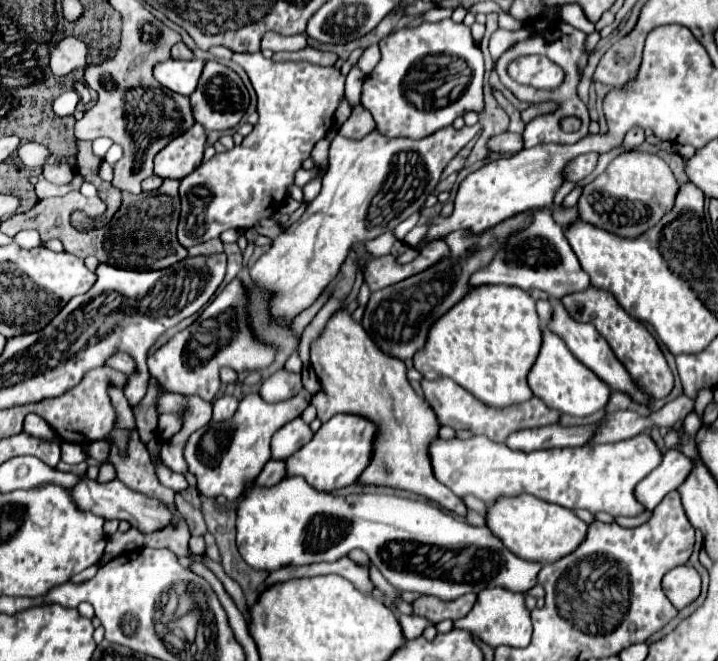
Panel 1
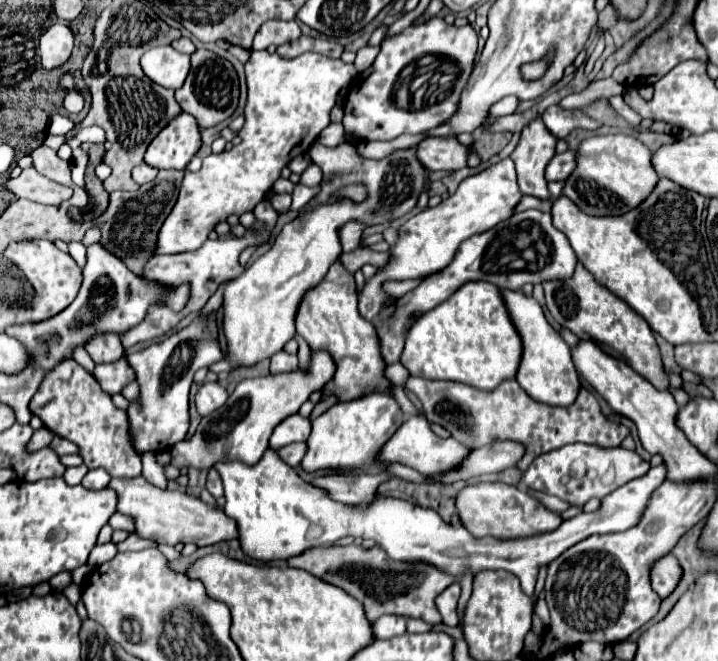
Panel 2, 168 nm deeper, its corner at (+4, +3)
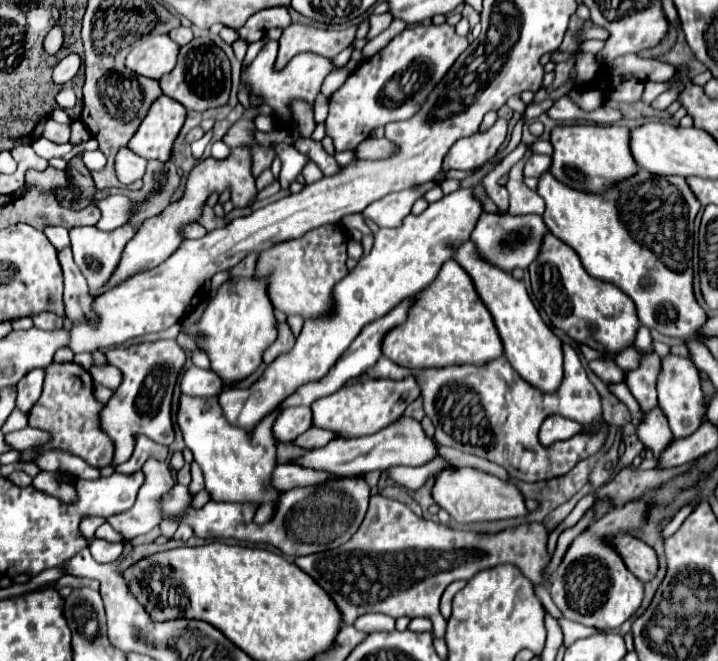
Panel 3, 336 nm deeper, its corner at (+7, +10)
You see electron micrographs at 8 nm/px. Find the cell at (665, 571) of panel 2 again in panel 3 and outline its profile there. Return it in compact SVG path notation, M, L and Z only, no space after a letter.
M614 536L610 538L616 550L620 552L624 564L628 570L642 582L650 582L658 572L658 554L654 548L650 548L646 542L634 538L634 536Z

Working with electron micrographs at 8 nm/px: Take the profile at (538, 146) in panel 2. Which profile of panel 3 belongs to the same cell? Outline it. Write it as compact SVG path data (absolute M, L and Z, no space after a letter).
M528 148L526 156L516 162L508 174L508 182L506 188L510 192L510 214L544 214L544 200L538 196L536 190L530 190L524 184L524 172L522 172L522 164L526 162L526 158L530 158L534 152Z

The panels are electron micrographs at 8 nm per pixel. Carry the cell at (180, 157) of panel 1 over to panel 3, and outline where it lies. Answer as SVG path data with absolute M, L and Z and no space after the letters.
M160 96L148 116L142 120L138 132L130 140L130 148L146 158L168 162L172 156L172 146L186 122L186 108L168 96Z

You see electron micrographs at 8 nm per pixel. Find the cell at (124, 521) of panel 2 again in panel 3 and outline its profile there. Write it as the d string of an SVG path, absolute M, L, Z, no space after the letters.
M150 458L142 467L142 472L145 481L138 492L134 506L128 512L114 514L108 518L114 530L124 536L124 540L132 540L158 526L160 522L156 510L158 498L174 486L174 480L170 476L170 466L166 462Z

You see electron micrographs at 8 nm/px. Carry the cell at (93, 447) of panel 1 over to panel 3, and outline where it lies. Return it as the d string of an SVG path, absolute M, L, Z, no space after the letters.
M24 428L24 430L18 430L18 432L6 436L6 442L8 442L14 450L42 448L42 446L46 446L50 440L52 440L50 432L38 430L38 428Z

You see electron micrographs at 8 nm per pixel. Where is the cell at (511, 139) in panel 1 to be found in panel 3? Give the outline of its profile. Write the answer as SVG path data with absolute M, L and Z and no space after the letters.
M368 138L356 146L356 158L364 160L378 160L392 154L394 154L394 144L390 144L390 140L386 138Z

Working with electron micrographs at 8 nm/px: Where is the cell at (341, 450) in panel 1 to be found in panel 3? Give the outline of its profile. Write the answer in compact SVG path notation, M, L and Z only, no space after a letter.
M404 378L400 382L394 380L364 380L360 384L352 384L346 388L340 388L338 392L318 398L312 404L312 426L324 428L334 432L338 438L356 438L366 436L382 430L384 426L394 424L406 410L410 402L414 402L420 396L420 388L416 380Z

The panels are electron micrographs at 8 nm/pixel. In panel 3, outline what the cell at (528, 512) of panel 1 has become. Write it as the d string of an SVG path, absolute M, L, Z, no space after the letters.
M476 468L444 470L436 478L432 496L434 496L434 502L440 504L452 516L452 520L456 520L460 524L496 522L496 520L508 520L508 518L522 518L528 514L524 496L512 482L504 482L504 480L484 474Z

